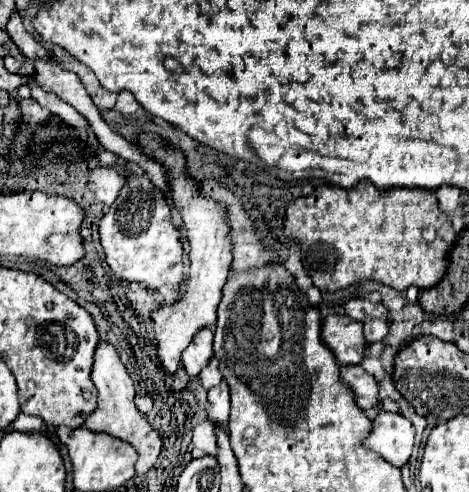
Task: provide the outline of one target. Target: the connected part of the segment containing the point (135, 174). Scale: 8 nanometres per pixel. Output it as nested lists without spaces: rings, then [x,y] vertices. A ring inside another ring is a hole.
[[[128,162],[128,172],[130,176],[118,198],[100,220],[100,242],[106,262],[118,278],[128,282],[142,282],[154,290],[164,284],[180,286],[184,280],[184,248],[180,236],[176,236],[168,200],[152,188],[152,182],[144,176],[142,168]]]

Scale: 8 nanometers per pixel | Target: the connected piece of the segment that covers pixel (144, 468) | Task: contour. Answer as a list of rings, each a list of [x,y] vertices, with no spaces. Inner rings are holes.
[[[100,342],[96,348],[92,382],[98,390],[98,406],[92,412],[92,416],[88,416],[84,426],[92,432],[106,432],[106,434],[116,436],[124,442],[130,442],[138,452],[136,472],[146,474],[156,464],[156,458],[158,458],[160,448],[162,448],[162,440],[160,440],[158,432],[150,426],[146,416],[134,406],[134,384],[124,368],[124,364],[120,362],[116,348],[112,348],[112,344],[108,344],[108,342]]]

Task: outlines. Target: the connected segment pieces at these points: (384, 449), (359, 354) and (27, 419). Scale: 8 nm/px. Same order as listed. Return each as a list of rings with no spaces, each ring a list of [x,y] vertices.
[[[380,412],[374,420],[374,430],[366,438],[366,446],[378,452],[396,468],[408,464],[414,446],[414,426],[402,414]]]
[[[328,316],[322,326],[322,338],[336,354],[336,360],[344,364],[360,364],[368,342],[362,334],[362,324],[344,316]]]
[[[20,414],[16,420],[14,420],[14,428],[16,430],[20,430],[20,432],[24,432],[24,430],[40,430],[40,426],[42,426],[44,422],[40,420],[40,418],[32,418],[32,416],[26,416],[26,414]]]

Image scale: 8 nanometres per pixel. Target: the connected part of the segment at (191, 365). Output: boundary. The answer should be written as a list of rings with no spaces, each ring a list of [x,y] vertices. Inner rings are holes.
[[[202,328],[196,334],[196,338],[192,340],[192,344],[186,348],[186,352],[182,354],[184,370],[188,376],[196,378],[200,374],[200,370],[204,366],[208,366],[208,362],[212,358],[212,338],[214,338],[214,332],[210,328]]]

